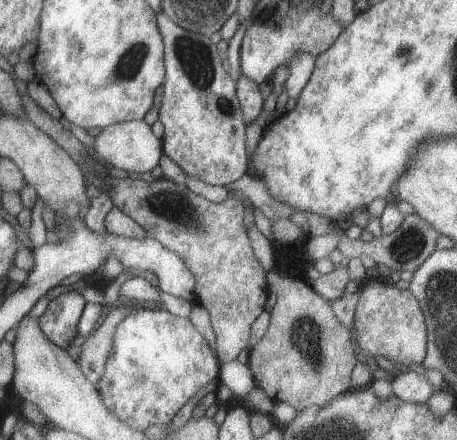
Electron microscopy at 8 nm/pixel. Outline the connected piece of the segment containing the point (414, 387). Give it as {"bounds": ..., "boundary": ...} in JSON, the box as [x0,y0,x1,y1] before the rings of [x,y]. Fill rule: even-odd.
{"bounds":[392,370,434,404],"boundary":[[[411,370],[407,374],[399,373],[392,381],[392,392],[397,400],[411,404],[425,404],[434,391],[433,384],[425,375]]]}

